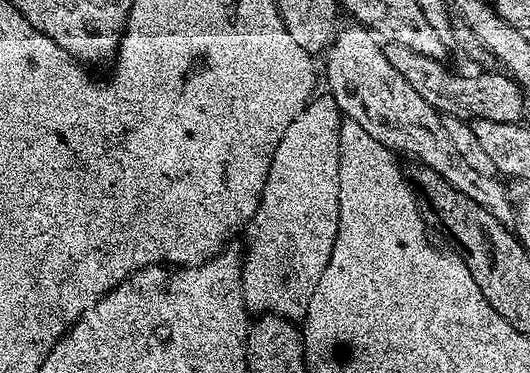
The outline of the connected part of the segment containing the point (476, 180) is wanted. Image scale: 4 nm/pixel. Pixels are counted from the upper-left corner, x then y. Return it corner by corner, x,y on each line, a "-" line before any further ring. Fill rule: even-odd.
359,23
348,25
337,32
324,55
327,92
338,103
341,114
361,124
378,143
392,152
400,151
408,157
416,157
412,159
438,171
438,175
478,203
478,207
486,207
494,219
511,226
514,214
512,200
508,198
508,185
496,177
474,171
474,167
458,155
453,141
449,139
444,117
391,66
376,35

